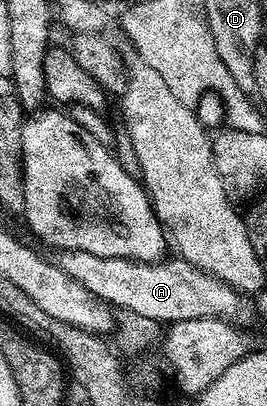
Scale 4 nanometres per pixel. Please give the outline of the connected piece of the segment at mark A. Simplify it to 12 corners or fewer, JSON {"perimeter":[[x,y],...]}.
{"perimeter":[[59,251],[112,308],[163,325],[231,321],[240,292],[178,257]]}

